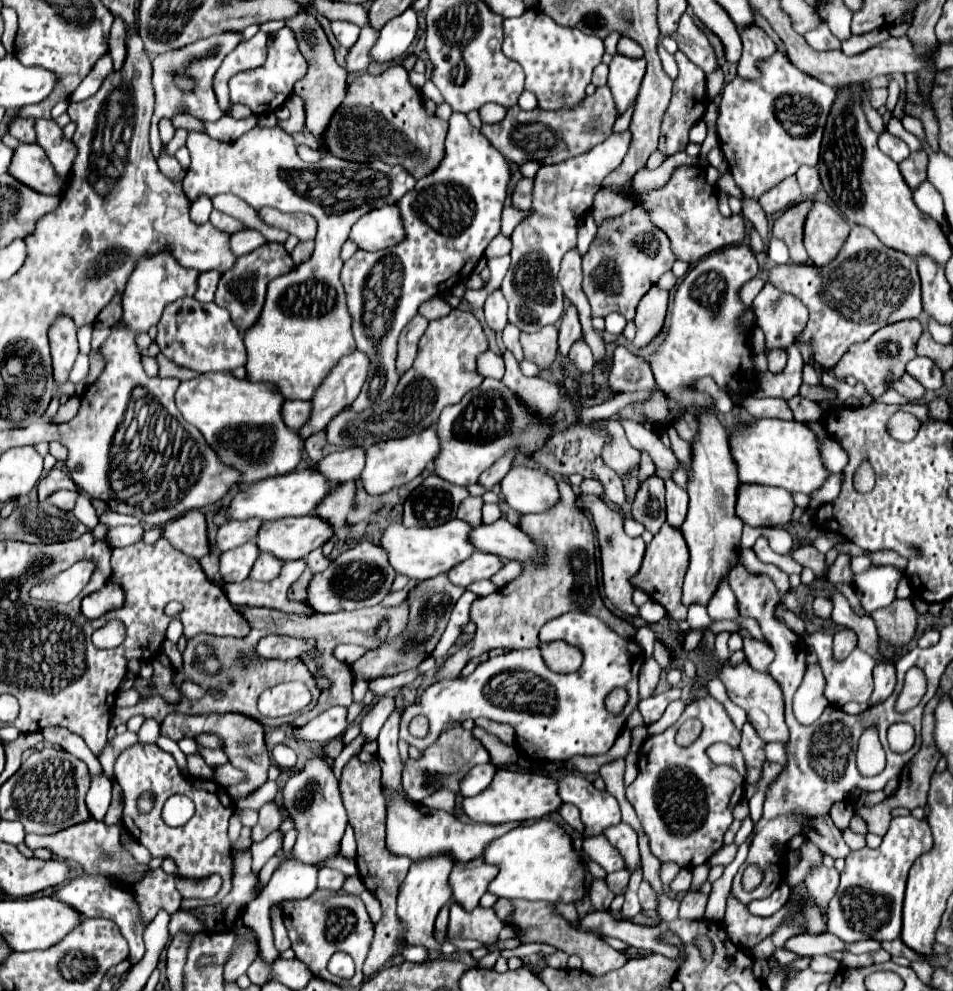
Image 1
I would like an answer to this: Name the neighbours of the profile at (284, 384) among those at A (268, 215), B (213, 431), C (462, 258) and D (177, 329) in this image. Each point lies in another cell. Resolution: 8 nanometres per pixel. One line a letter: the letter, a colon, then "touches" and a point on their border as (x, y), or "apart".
A: touches (295, 212)
B: touches (269, 383)
C: touches (347, 305)
D: touches (245, 350)

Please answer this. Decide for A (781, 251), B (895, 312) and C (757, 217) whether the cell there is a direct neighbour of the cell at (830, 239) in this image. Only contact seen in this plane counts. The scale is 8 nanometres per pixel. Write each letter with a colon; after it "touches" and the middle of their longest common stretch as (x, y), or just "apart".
A: apart
B: touches (836, 255)
C: apart

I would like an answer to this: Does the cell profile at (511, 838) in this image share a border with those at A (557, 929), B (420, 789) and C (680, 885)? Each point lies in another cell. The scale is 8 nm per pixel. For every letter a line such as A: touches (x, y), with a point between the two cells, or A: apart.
A: touches (532, 900)
B: apart
C: apart

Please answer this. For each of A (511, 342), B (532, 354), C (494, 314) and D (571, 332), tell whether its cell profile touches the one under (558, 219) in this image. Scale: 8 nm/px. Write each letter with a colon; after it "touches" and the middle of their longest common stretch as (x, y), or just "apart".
A: touches (515, 325)
B: touches (540, 329)
C: touches (507, 304)
D: touches (562, 315)

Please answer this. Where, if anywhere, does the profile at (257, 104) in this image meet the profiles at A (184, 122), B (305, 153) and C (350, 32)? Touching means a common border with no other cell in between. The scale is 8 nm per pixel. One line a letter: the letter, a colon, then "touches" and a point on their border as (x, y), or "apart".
A: apart
B: apart
C: apart

